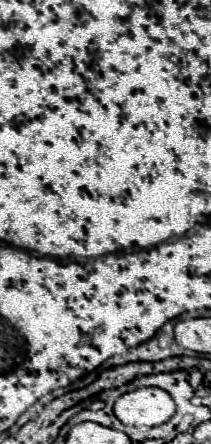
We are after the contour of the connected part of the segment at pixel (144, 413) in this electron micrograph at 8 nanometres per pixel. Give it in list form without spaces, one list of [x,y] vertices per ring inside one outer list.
[[[142,387],[124,393],[114,403],[114,415],[124,425],[134,427],[156,427],[174,415],[174,399],[170,393],[158,387]]]

